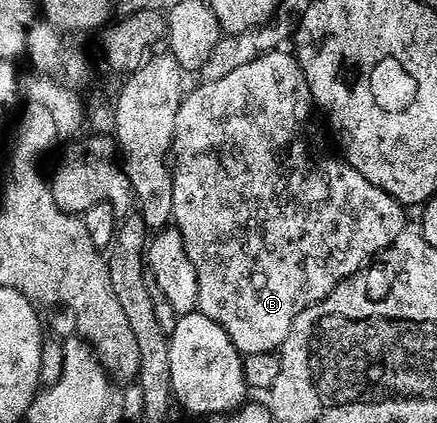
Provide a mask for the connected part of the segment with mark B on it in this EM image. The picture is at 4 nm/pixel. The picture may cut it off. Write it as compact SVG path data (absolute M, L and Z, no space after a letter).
M276 51L266 53L257 59L253 59L249 63L245 63L245 67L237 67L233 71L229 71L229 75L221 75L212 81L203 81L195 90L188 92L177 111L177 123L173 123L173 143L171 144L171 152L169 164L171 166L171 178L173 179L173 218L174 228L178 229L181 239L185 243L185 251L189 255L189 263L193 263L193 267L197 271L197 293L199 295L198 312L204 313L209 319L213 319L213 323L217 323L224 331L225 335L229 335L229 339L238 347L240 354L248 353L275 353L285 343L291 328L295 326L295 320L299 318L304 311L310 309L312 305L316 305L318 301L324 301L329 294L336 289L348 277L354 277L356 273L367 268L372 261L378 258L379 254L385 252L391 245L395 244L400 237L404 236L407 225L407 217L404 206L398 201L393 200L388 193L381 191L381 187L373 187L373 183L369 183L369 179L365 179L365 175L361 175L361 171L357 171L342 156L334 157L331 153L326 153L323 149L307 149L307 145L303 141L295 141L307 129L307 124L311 121L311 112L316 112L317 106L315 100L311 97L309 91L309 83L305 79L305 75L301 71L299 61L290 52Z

